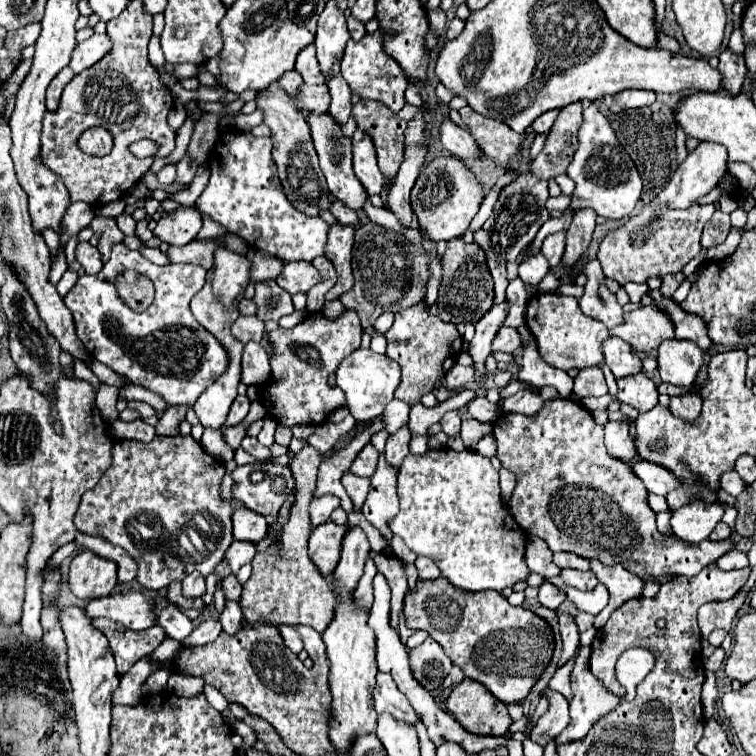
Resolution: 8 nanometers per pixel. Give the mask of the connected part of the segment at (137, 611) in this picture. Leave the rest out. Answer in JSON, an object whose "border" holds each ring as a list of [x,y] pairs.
{"border":[[[112,593],[104,599],[88,601],[84,613],[88,619],[106,617],[114,623],[124,625],[126,629],[140,631],[154,625],[154,613],[150,613],[150,601],[144,593]]]}

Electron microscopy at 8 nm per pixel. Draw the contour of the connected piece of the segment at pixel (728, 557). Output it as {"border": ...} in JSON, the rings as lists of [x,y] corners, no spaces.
{"border":[[[728,551],[726,555],[722,555],[718,561],[716,561],[718,569],[722,571],[732,571],[732,569],[742,569],[742,567],[748,567],[748,559],[746,559],[746,553],[742,551]]]}

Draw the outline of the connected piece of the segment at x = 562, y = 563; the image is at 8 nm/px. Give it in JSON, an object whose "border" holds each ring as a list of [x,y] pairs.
{"border":[[[554,553],[554,563],[560,567],[560,569],[566,569],[566,567],[572,567],[572,569],[582,569],[582,571],[588,571],[590,569],[590,561],[586,561],[584,557],[578,557],[576,553]]]}

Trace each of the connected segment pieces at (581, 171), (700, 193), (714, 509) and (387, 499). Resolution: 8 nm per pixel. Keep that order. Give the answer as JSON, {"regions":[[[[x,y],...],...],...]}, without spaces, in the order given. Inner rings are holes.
{"regions":[[[[594,105],[584,109],[584,121],[582,121],[580,131],[578,131],[578,149],[572,157],[572,163],[568,165],[568,177],[576,183],[570,207],[564,211],[564,215],[561,217],[550,217],[546,221],[546,225],[538,231],[538,235],[530,241],[530,245],[526,245],[526,249],[520,253],[522,261],[538,255],[540,245],[548,235],[567,230],[572,221],[572,211],[578,207],[590,207],[598,215],[608,217],[608,219],[626,219],[632,215],[632,211],[640,199],[644,179],[638,173],[630,155],[624,151],[624,147],[616,139],[608,119]]],[[[700,143],[694,153],[690,153],[672,175],[670,183],[654,197],[654,205],[658,207],[670,207],[670,209],[688,209],[698,199],[702,199],[706,193],[710,193],[714,187],[718,187],[718,181],[722,179],[726,171],[726,149],[718,143]]],[[[694,501],[676,511],[672,511],[672,531],[676,537],[688,543],[700,543],[708,539],[716,523],[722,519],[724,509],[720,503]]],[[[380,455],[378,469],[372,475],[370,493],[362,505],[364,517],[382,533],[386,543],[392,541],[394,533],[390,531],[390,521],[398,513],[398,495],[396,495],[396,471],[390,469],[386,459]]]]}

